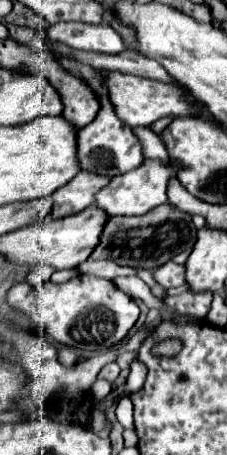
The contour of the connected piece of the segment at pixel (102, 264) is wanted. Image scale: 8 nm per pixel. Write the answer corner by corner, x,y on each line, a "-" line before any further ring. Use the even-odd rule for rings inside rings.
88,258
85,262
79,265
81,274
94,274
95,276
113,280
118,276
132,276
137,275
140,269
131,268
128,266
119,266
113,260
91,260

